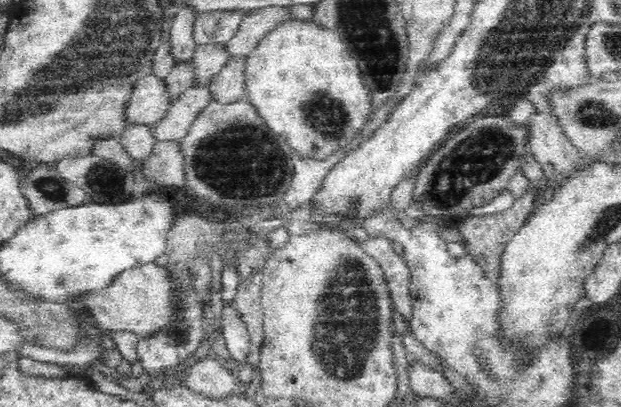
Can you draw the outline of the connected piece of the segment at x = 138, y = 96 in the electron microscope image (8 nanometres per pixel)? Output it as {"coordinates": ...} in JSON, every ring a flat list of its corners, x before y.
{"coordinates":[[149,74,141,77,131,95,127,97,127,105,125,105,125,123,141,124,145,126,153,126,169,109,173,97,167,95,165,82,161,78]]}

